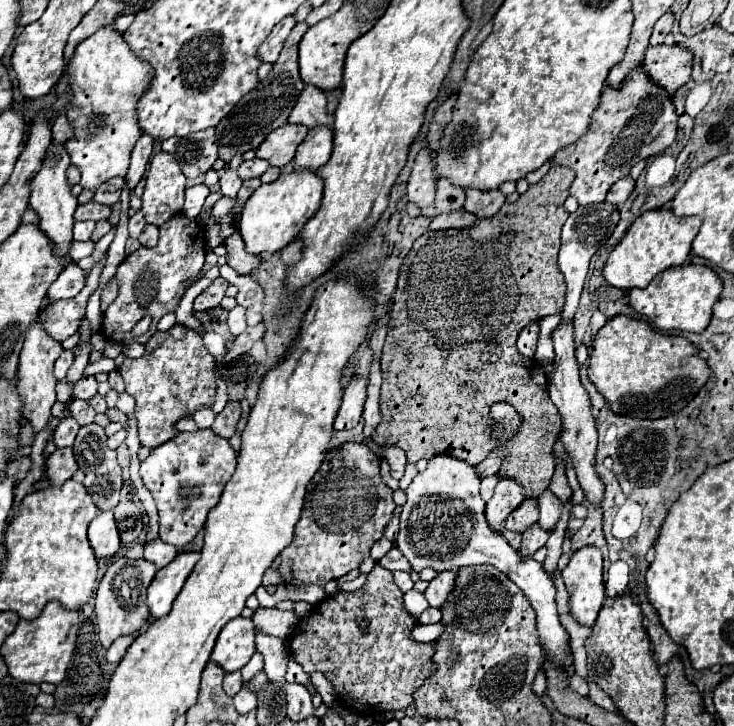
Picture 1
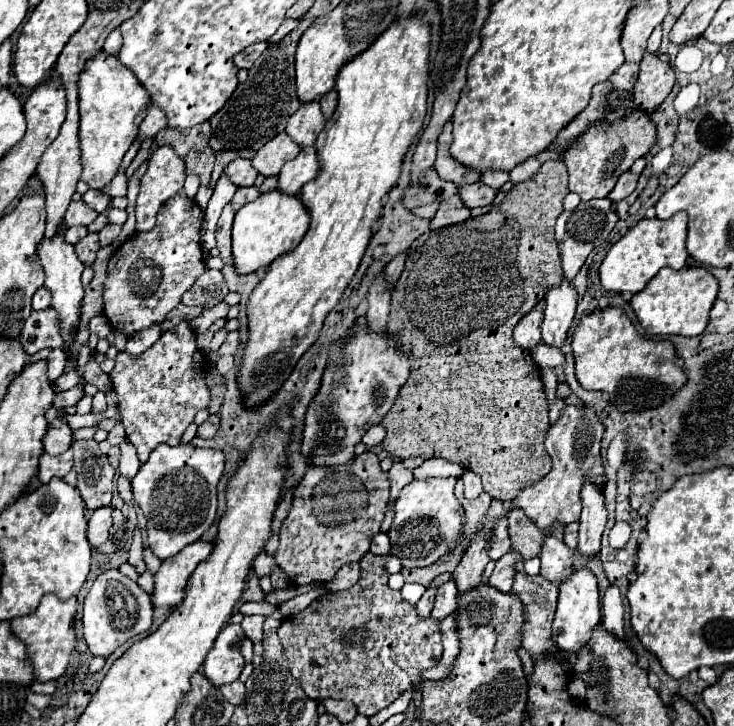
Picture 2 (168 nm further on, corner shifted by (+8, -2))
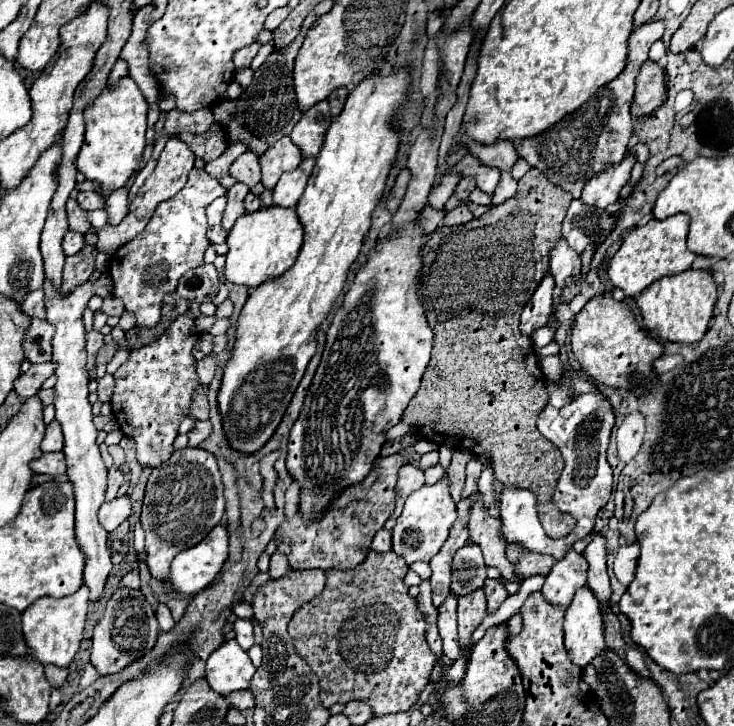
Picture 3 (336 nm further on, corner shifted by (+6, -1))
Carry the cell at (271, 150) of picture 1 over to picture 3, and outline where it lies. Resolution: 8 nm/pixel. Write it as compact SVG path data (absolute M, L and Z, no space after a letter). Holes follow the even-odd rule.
M282 137L280 141L276 141L260 157L264 189L274 189L280 175L286 171L298 169L300 161L302 161L302 153L300 153L300 149L296 149L296 145L290 141L290 137Z

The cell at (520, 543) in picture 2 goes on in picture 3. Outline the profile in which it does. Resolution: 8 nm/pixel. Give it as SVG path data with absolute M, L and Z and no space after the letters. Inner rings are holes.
M512 545L512 549L506 549L506 557L514 565L514 573L520 579L528 579L532 575L546 577L554 565L552 557L540 557L538 553L528 553L526 549L520 549L520 545Z

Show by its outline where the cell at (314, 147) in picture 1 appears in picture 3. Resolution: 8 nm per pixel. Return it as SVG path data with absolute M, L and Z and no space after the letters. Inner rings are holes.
M302 159L300 167L292 173L284 173L280 177L280 181L276 183L274 187L274 197L272 197L272 205L278 205L278 207L296 207L298 199L302 197L304 189L306 189L306 183L308 183L308 177L312 173L312 167L314 167L314 159Z

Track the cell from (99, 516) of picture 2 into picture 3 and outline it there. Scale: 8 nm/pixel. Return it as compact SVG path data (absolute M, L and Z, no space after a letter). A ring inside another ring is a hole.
M128 495L116 497L112 501L104 501L98 511L98 519L108 531L114 531L130 515L132 515L132 499Z

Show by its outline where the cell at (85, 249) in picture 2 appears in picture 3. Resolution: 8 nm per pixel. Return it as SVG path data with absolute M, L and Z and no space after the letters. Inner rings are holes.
M86 245L78 255L66 257L64 263L64 281L62 281L62 293L68 295L82 283L86 283L94 271L94 259L98 251L94 245Z

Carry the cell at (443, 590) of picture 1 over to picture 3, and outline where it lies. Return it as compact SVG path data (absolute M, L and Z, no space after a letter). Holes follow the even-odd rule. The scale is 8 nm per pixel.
M450 595L448 601L444 601L444 605L438 609L438 631L444 643L444 657L450 661L460 657L456 627L456 597Z

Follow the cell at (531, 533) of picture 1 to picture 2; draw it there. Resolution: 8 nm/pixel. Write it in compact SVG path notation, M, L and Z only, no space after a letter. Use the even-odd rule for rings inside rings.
M510 550L500 560L496 560L494 572L488 578L490 586L494 586L502 592L510 592L510 588L514 584L514 574L516 574L516 564L518 562L522 562L522 556L516 550Z

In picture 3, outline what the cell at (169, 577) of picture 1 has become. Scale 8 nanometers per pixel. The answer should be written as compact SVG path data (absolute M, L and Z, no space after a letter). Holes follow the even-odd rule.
M216 525L196 549L186 549L174 557L170 577L172 585L186 595L196 595L206 589L222 571L228 559L228 529Z

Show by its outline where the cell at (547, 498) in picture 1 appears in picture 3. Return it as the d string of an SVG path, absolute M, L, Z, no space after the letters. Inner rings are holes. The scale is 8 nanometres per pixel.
M572 549L564 557L564 561L558 561L552 567L552 573L546 577L546 583L542 587L544 599L556 607L568 607L576 591L586 585L588 579L586 573L588 573L588 561L584 559L584 555Z

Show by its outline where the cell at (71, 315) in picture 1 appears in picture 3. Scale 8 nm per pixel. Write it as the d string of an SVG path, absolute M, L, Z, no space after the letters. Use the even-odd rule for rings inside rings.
M32 319L24 335L22 351L30 363L46 363L52 357L52 325L42 319Z

